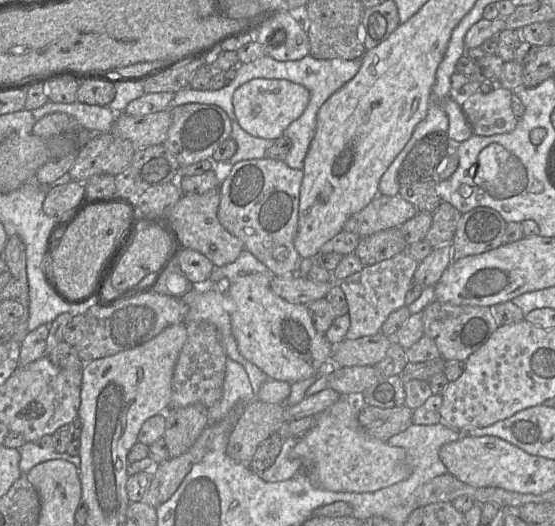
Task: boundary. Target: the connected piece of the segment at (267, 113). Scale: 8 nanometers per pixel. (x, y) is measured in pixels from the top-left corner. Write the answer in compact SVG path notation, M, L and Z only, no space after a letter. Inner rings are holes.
M252 79L238 87L232 97L240 127L254 137L267 140L281 137L288 126L303 114L309 101L310 92L306 87L285 79Z

